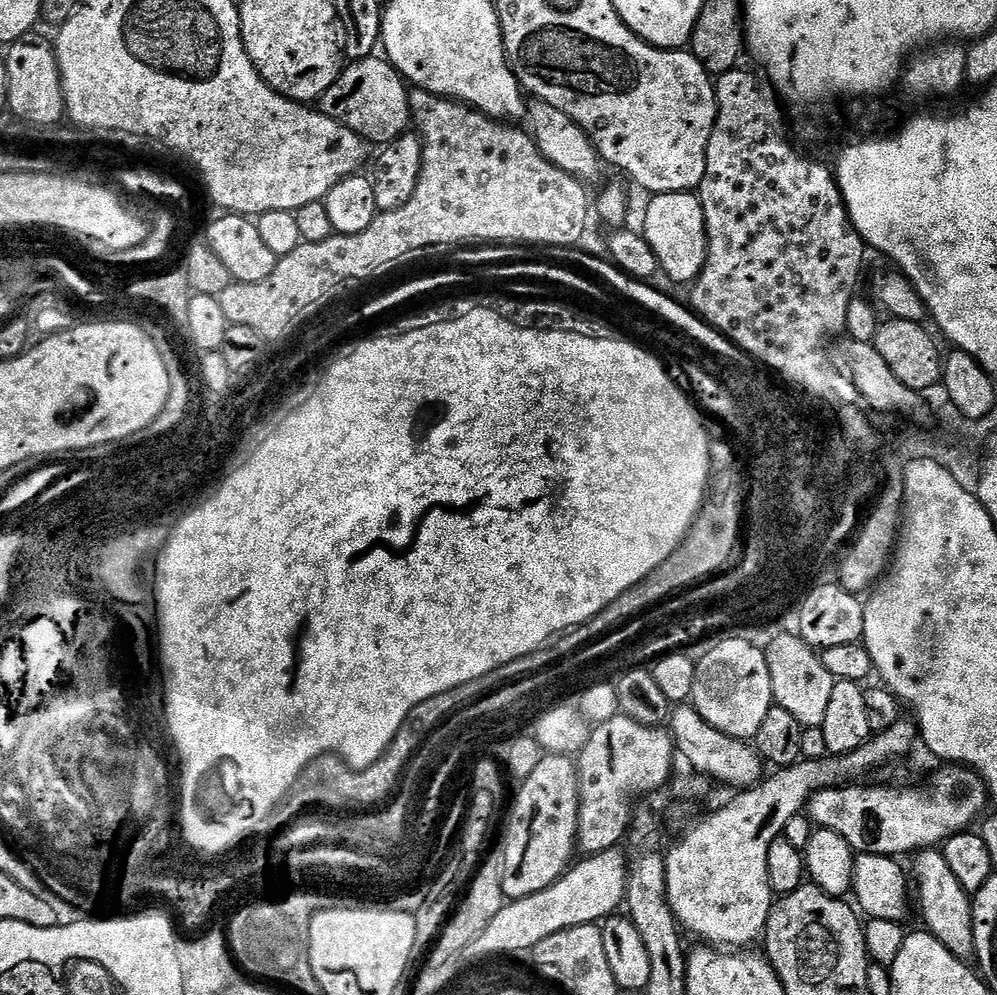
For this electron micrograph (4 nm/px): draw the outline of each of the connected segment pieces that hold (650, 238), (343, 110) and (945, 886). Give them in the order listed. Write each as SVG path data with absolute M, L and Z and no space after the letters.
M695 191L657 192L651 197L644 212L642 234L658 258L660 272L668 275L676 284L691 285L698 278L706 262L706 250L710 242L706 238L706 218L702 202Z
M376 54L364 60L351 61L341 71L334 86L320 97L318 108L325 116L334 118L334 122L358 134L361 140L373 140L376 146L383 146L404 135L409 131L412 120L409 85L396 67Z
M924 850L915 857L915 860L916 880L914 876L914 884L915 887L916 884L920 887L920 912L924 915L923 927L931 932L934 938L938 938L938 942L942 942L942 946L946 946L946 950L950 950L950 954L954 954L954 958L965 962L971 961L976 954L974 918L972 917L973 897L966 890L962 890L958 878L954 878L954 874L950 870L949 864L946 862L943 851Z

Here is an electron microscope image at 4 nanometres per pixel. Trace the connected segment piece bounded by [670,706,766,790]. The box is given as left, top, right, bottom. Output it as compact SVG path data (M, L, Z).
M680 706L671 713L670 735L677 753L684 755L684 760L689 764L691 771L696 774L707 776L709 781L721 780L729 784L732 790L747 790L756 787L761 780L765 779L765 761L761 760L760 753L751 743L735 740L722 730L714 730L697 714L691 706Z

